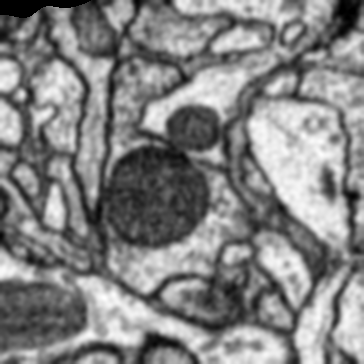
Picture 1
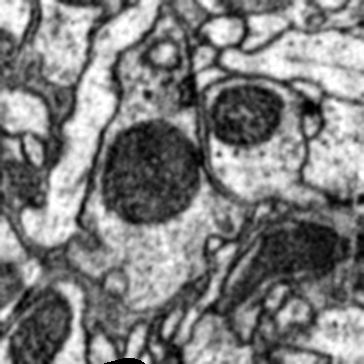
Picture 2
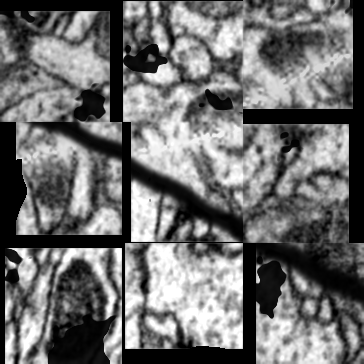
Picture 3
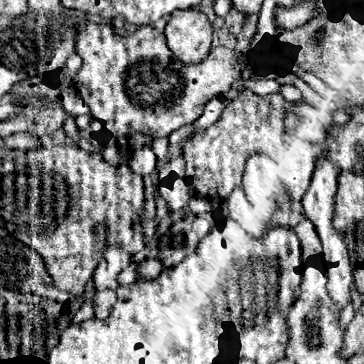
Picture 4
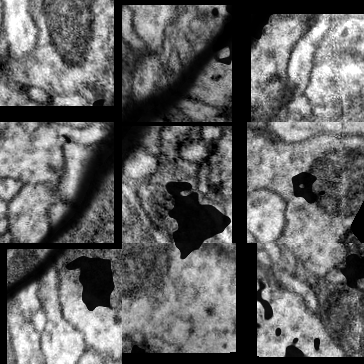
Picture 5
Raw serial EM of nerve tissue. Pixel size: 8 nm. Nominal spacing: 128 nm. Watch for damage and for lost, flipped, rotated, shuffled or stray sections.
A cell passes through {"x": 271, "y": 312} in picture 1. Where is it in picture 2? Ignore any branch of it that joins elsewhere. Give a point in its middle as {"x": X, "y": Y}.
{"x": 278, "y": 293}

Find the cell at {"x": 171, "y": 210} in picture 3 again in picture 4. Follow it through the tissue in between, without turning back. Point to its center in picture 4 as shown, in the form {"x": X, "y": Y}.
{"x": 239, "y": 210}

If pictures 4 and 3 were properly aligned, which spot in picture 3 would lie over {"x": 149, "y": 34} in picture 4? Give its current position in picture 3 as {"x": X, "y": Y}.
{"x": 227, "y": 74}

